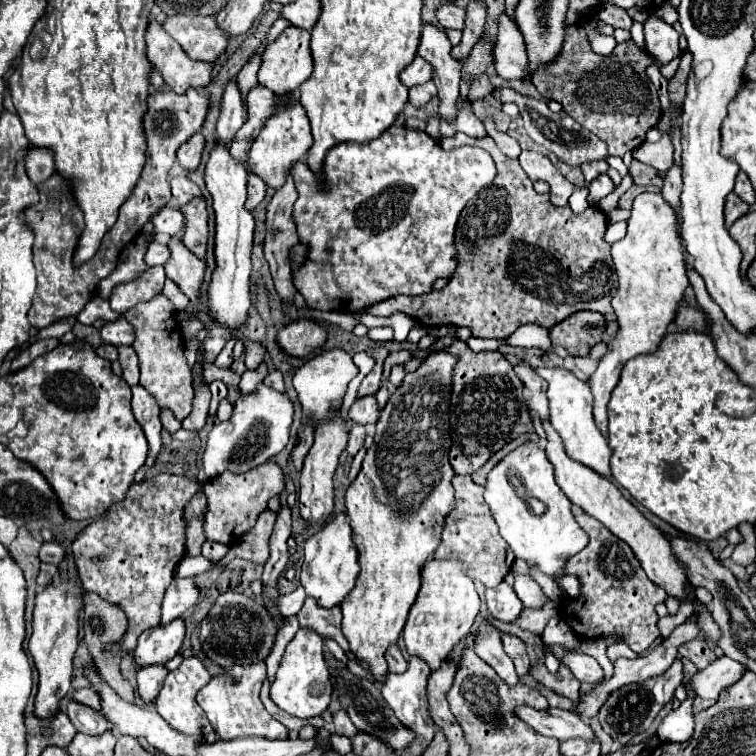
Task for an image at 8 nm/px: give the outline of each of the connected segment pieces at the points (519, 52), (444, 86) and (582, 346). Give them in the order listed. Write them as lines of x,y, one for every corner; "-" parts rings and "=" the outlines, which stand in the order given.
502,15
498,19
498,27
500,29
494,49
496,73
504,79
522,79
522,73
526,73
528,65
522,33
508,15
=
424,25
420,35
418,55
424,57
432,65
434,83
438,87
438,113
444,121
456,119
456,101
458,101
458,85
460,85
460,71
464,63
452,57
452,45
448,37
434,25
=
578,311
550,329
552,345
568,349
572,357
586,357
588,349
602,341
604,323
604,315
600,313

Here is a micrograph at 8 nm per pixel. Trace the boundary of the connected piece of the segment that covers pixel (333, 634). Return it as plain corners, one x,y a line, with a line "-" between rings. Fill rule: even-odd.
308,599
304,601
302,609
296,613
300,629
310,629
312,633
318,633
322,639
334,639
344,651
350,651
346,637
340,629
342,613
340,609
312,609
314,603
308,605

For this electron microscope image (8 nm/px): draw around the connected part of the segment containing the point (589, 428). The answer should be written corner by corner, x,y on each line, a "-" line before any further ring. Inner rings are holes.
536,369
540,377
548,381
548,399
550,399
550,423
556,429
556,433
562,437
564,449
570,459
590,467
598,475
612,479
610,473
610,457
612,449
606,441
606,437
598,431
594,417
592,417
592,393
588,383
580,381
566,369

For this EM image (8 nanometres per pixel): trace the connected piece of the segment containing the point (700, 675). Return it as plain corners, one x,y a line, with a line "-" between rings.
720,657
706,669
698,671
690,679
690,683
692,683
694,691
698,693
698,697
716,701
720,691
730,687
732,683
736,683
742,677
742,673
746,673
746,671
748,671
746,665
742,665
730,657

